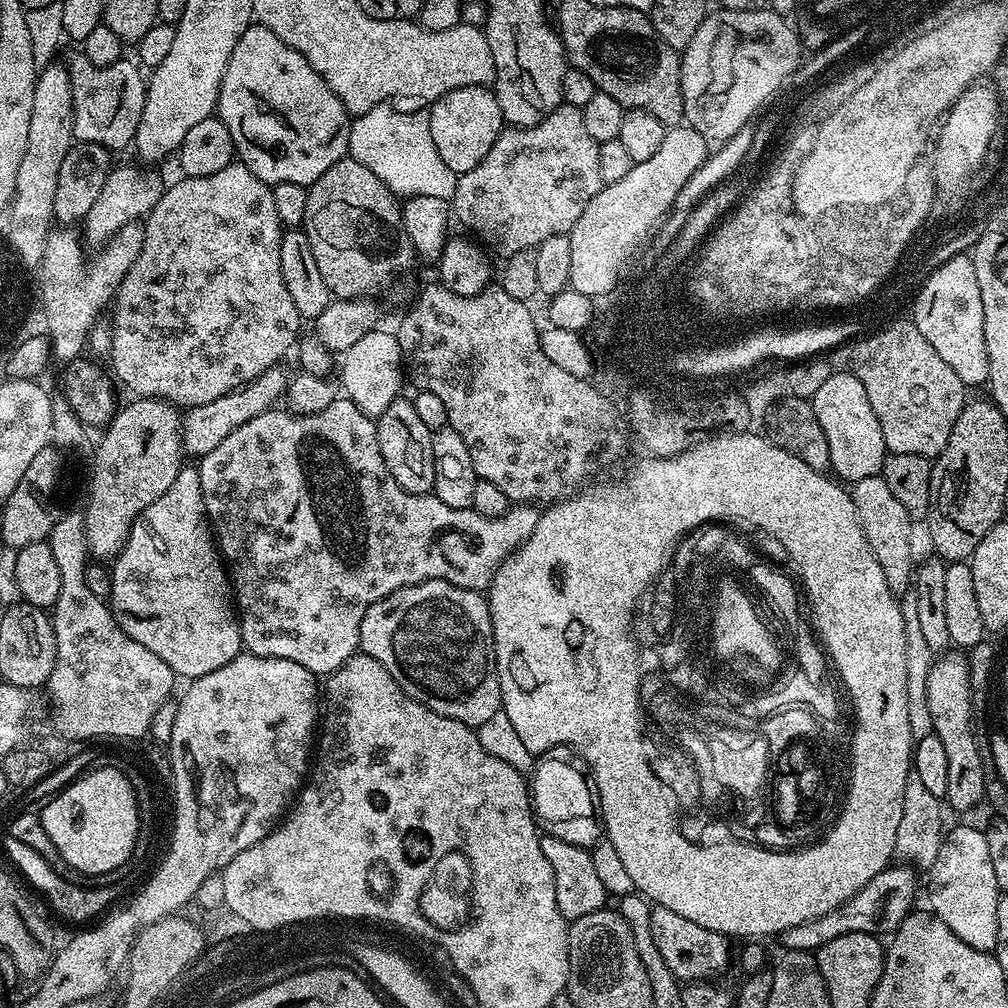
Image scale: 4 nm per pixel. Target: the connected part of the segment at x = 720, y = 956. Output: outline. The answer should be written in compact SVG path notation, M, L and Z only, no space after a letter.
M653 907L650 935L654 937L654 946L658 946L658 954L662 954L662 962L666 962L668 969L681 982L719 977L716 975L728 964L729 937L706 930L706 926L698 926L698 922L690 922L690 918L682 918L682 914L674 914L674 910Z

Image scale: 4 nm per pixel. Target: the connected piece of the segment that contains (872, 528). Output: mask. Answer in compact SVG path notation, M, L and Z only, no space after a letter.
M883 475L855 481L851 485L850 495L862 530L866 534L866 542L874 558L878 558L878 566L882 566L882 574L886 574L886 582L897 594L903 594L907 588L909 591L914 580L914 563L912 564L914 521L906 514L905 508L898 503L898 498L890 494L890 486L886 486Z

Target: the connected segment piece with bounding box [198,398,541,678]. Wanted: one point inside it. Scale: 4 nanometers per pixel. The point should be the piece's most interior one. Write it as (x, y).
(312, 528)

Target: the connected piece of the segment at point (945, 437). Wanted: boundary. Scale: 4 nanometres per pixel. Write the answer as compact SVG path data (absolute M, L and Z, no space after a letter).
M904 318L896 326L887 327L881 336L867 335L857 339L851 348L850 371L858 378L858 382L862 382L866 398L870 398L874 418L878 418L882 426L885 449L891 454L922 454L929 458L939 456L946 442L950 442L950 430L954 430L954 422L958 422L958 414L962 414L966 403L966 385L958 378L958 374L954 374L954 370L942 362L934 346L922 338L916 325Z

